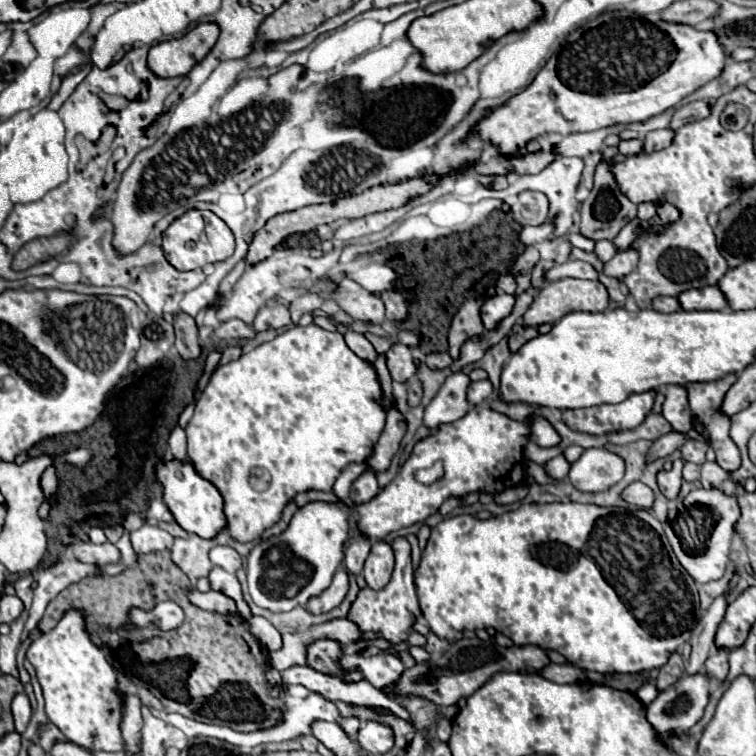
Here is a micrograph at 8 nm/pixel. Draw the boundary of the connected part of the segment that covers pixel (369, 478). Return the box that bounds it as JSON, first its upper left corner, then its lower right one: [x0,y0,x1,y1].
[351,471,379,503]

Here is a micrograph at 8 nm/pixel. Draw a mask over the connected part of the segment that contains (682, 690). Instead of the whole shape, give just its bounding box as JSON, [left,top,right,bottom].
[647,673,709,745]

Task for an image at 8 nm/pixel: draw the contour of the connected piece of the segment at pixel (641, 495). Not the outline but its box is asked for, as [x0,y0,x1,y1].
[623,483,655,509]

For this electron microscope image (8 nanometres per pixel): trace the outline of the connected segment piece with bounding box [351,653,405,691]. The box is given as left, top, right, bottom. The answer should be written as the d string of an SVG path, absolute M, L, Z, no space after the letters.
M385 653L375 657L363 657L361 665L351 669L361 669L361 675L379 691L397 685L397 681L401 679L401 673L405 671L403 663L397 657L385 655Z

